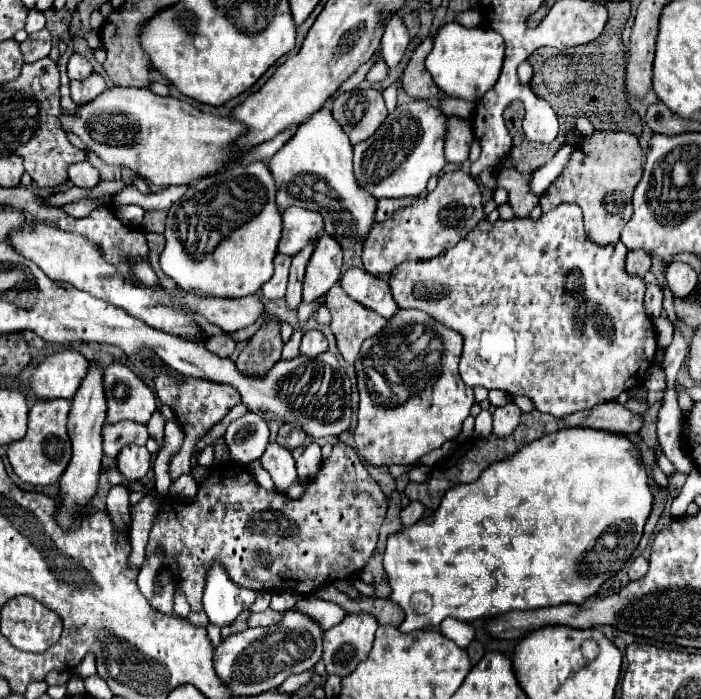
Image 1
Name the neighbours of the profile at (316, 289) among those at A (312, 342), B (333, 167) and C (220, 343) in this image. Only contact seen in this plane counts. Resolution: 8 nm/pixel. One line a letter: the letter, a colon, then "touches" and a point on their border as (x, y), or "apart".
A: apart
B: touches (335, 239)
C: apart

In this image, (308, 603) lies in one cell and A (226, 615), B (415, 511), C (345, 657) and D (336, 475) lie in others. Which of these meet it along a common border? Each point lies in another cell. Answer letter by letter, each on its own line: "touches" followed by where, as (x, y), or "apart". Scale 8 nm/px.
A: apart
B: apart
C: touches (337, 622)
D: touches (307, 594)

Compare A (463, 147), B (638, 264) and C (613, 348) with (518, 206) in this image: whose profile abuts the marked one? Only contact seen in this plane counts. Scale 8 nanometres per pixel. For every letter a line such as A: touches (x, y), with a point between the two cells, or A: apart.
A: apart
B: apart
C: touches (523, 216)

